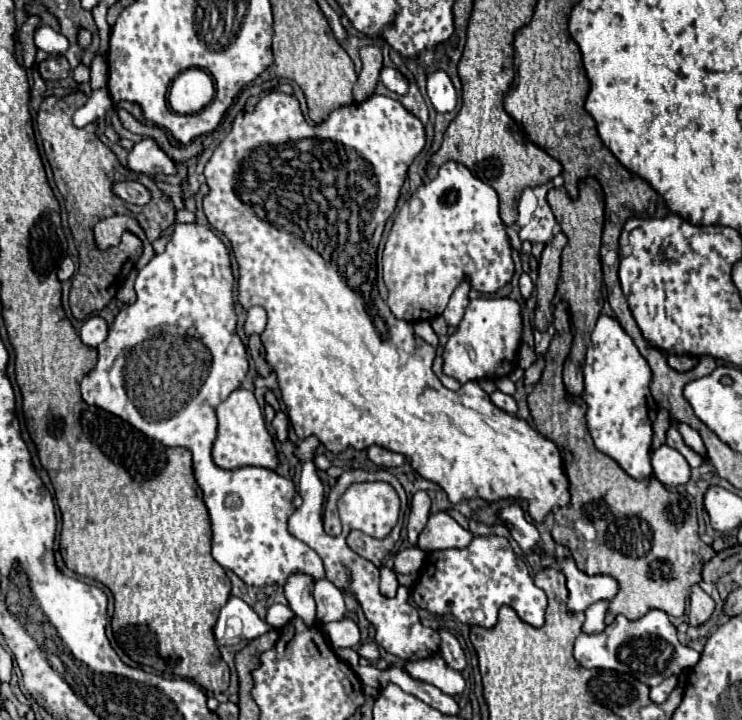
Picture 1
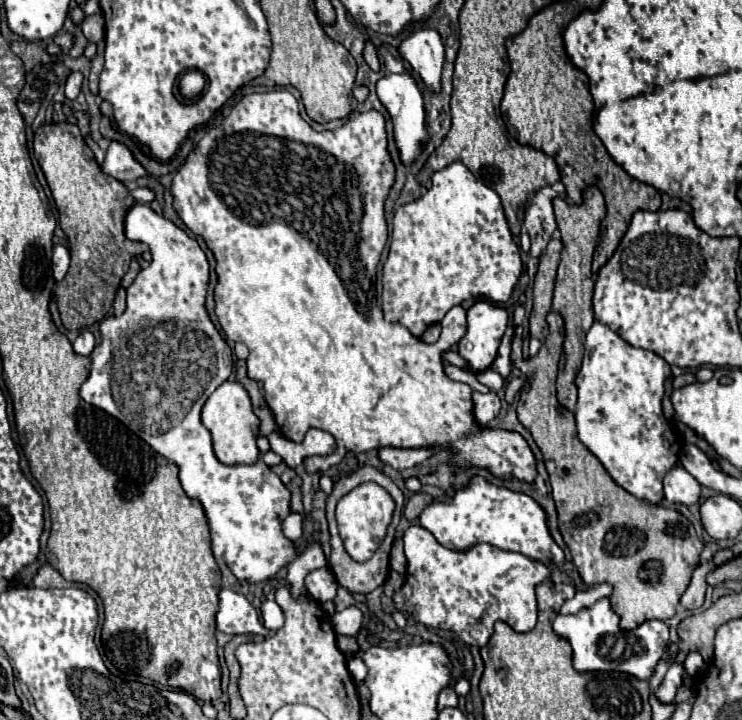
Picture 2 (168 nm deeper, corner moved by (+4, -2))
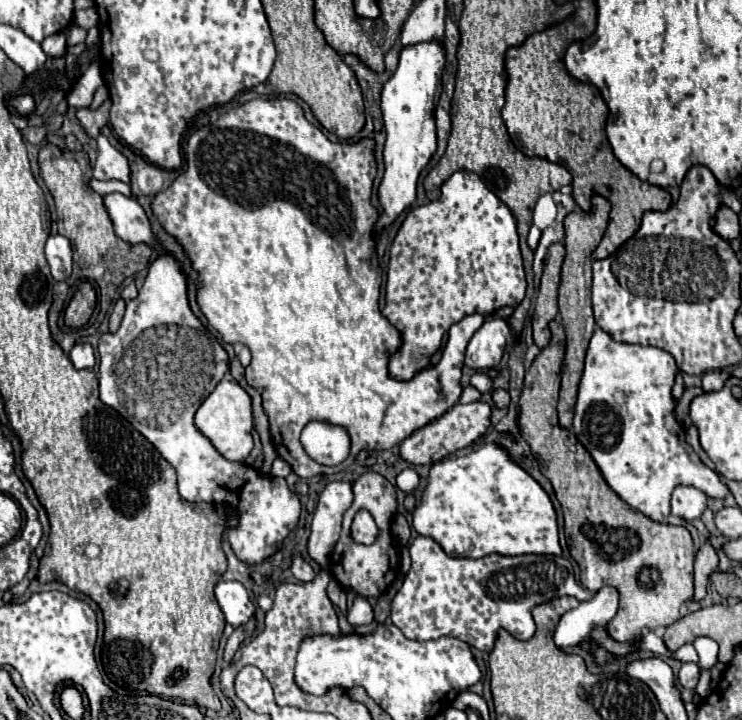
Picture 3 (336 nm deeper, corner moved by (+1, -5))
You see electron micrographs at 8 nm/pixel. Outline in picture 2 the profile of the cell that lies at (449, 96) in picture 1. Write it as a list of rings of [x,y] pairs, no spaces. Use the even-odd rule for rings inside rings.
[[[417,30],[399,44],[399,54],[413,66],[423,84],[433,92],[441,92],[441,68],[445,52],[437,30]]]

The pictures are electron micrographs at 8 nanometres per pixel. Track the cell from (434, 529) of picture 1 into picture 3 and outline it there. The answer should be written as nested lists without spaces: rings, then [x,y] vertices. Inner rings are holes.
[[[486,443],[458,459],[432,463],[420,505],[412,511],[412,527],[418,535],[432,537],[450,557],[562,553],[548,493],[498,443]]]

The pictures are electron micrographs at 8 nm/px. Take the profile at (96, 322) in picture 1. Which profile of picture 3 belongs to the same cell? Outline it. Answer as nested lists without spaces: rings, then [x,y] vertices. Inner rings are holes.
[[[78,343],[70,351],[70,361],[76,369],[92,369],[96,365],[96,357],[94,357],[94,349],[90,347],[90,343]]]

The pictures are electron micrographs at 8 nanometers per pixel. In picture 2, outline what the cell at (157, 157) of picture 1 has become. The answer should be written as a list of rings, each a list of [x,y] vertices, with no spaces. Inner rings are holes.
[[[111,142],[101,168],[103,168],[103,172],[107,172],[109,176],[113,176],[121,182],[137,180],[137,178],[143,178],[147,174],[147,170],[135,158],[135,154],[121,142]]]

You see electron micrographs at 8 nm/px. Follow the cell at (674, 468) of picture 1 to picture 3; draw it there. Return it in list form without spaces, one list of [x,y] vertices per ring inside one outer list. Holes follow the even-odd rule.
[[[676,487],[672,493],[672,515],[692,521],[698,519],[704,509],[706,509],[708,497],[702,495],[702,491],[698,491],[696,487]]]

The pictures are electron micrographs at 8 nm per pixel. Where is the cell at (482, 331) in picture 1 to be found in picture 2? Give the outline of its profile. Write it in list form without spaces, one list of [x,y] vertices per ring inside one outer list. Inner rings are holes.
[[[477,300],[471,308],[467,308],[467,332],[459,340],[457,352],[467,360],[471,372],[479,374],[491,368],[507,324],[507,310],[485,300]]]

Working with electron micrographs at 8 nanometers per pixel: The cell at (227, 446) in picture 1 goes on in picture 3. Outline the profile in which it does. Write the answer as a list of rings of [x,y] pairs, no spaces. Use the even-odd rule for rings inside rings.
[[[220,381],[216,389],[202,401],[194,415],[194,423],[202,435],[210,439],[220,455],[228,461],[244,461],[252,451],[252,405],[250,395],[236,381]]]

